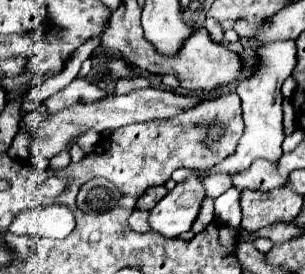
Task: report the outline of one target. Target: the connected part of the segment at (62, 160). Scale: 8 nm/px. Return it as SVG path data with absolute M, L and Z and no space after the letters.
M62 151L50 160L50 166L53 171L65 169L71 162L70 154L68 151Z

